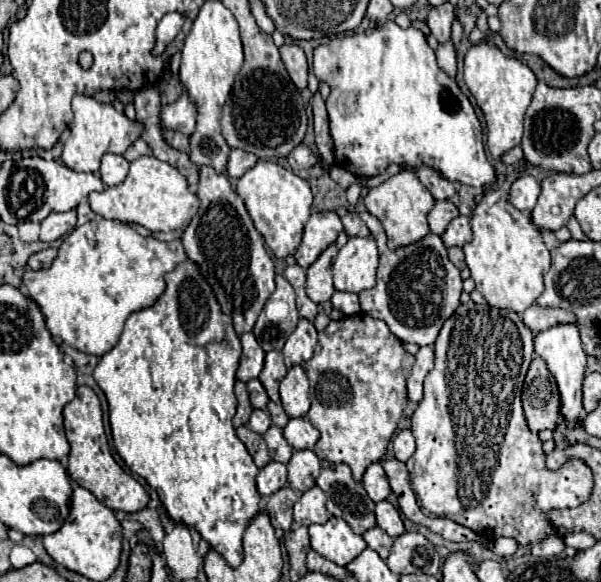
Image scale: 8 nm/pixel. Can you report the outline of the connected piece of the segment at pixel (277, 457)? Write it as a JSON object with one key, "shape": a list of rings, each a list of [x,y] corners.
{"shape":[[[275,425],[269,427],[267,433],[263,435],[263,439],[265,439],[267,447],[269,447],[269,457],[271,457],[273,461],[287,463],[287,461],[291,459],[291,455],[293,455],[293,447],[285,441],[283,431],[281,431],[279,427],[275,427]]]}

